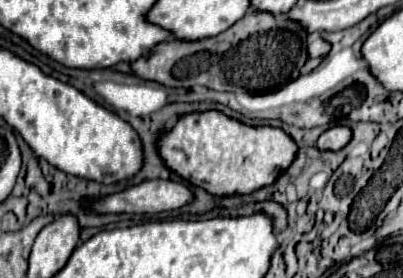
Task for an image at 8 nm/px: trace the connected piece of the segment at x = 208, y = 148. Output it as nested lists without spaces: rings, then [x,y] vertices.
[[[220,111],[192,113],[178,119],[170,133],[164,133],[160,157],[180,177],[212,195],[250,195],[272,185],[294,161],[296,141],[276,127],[248,127]]]

